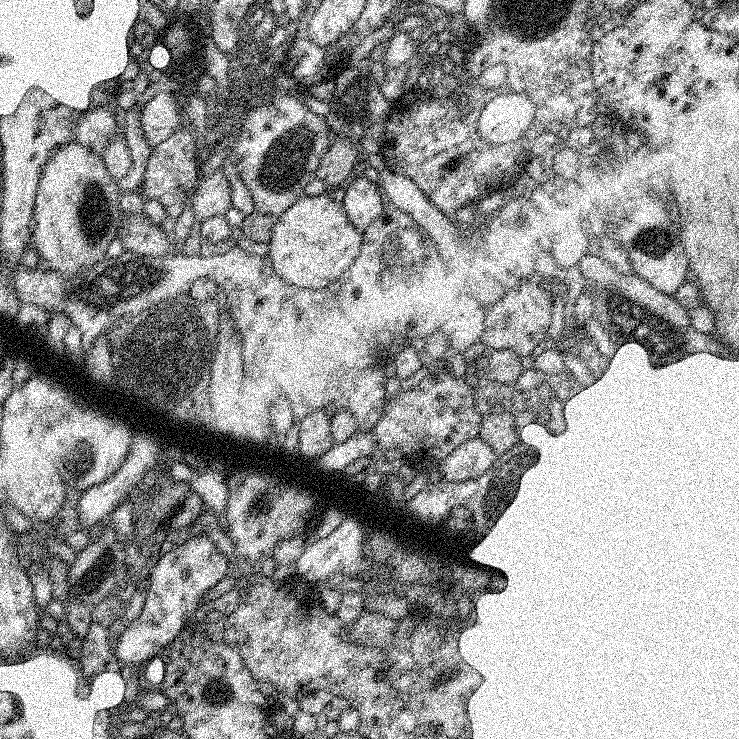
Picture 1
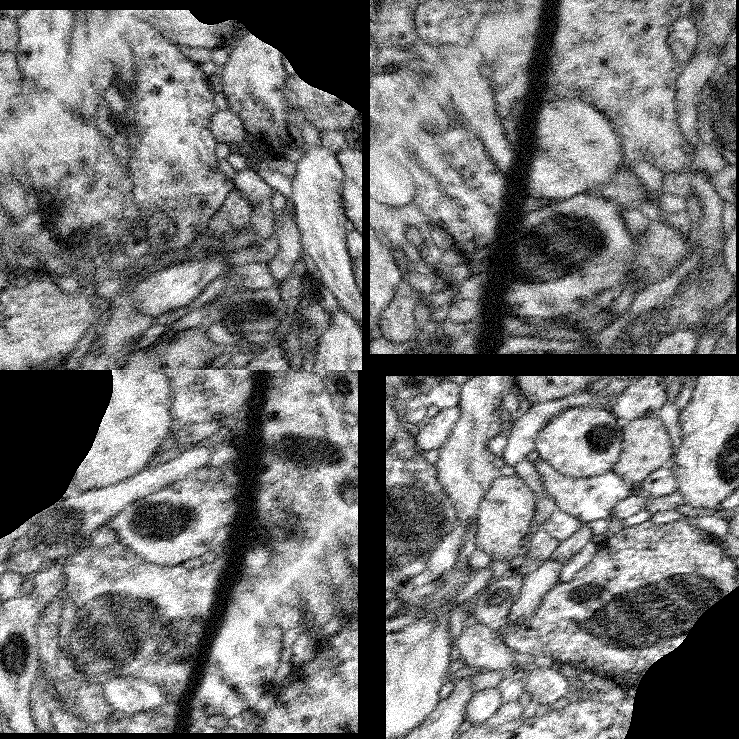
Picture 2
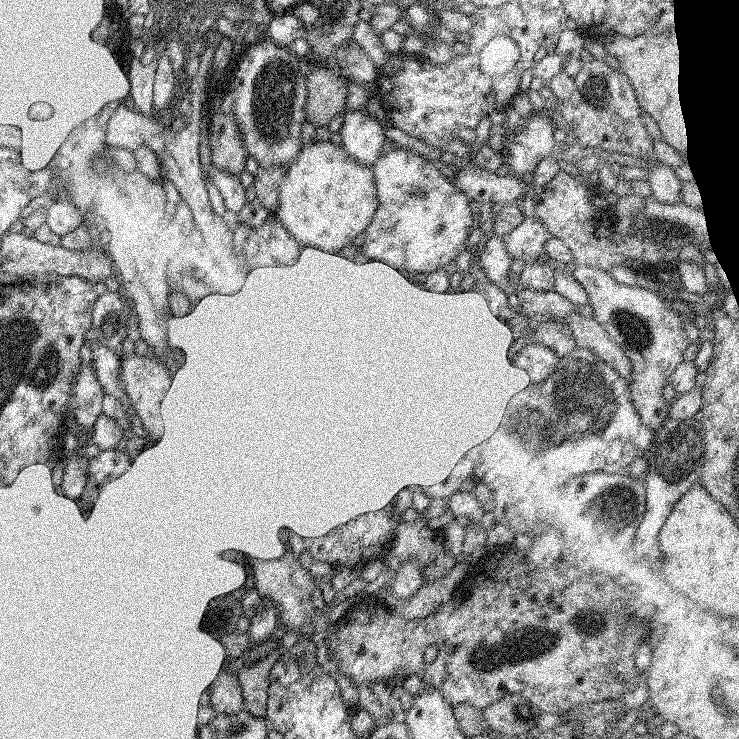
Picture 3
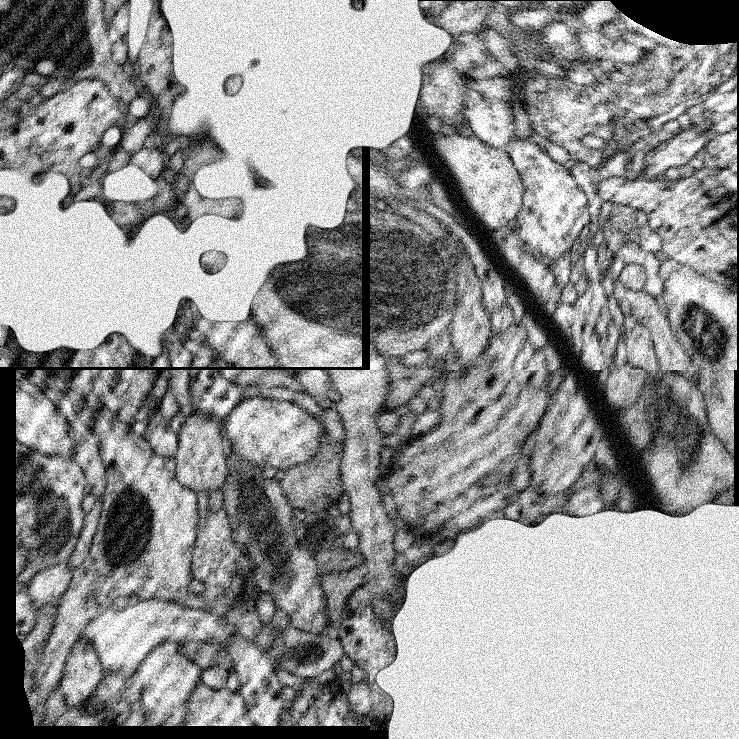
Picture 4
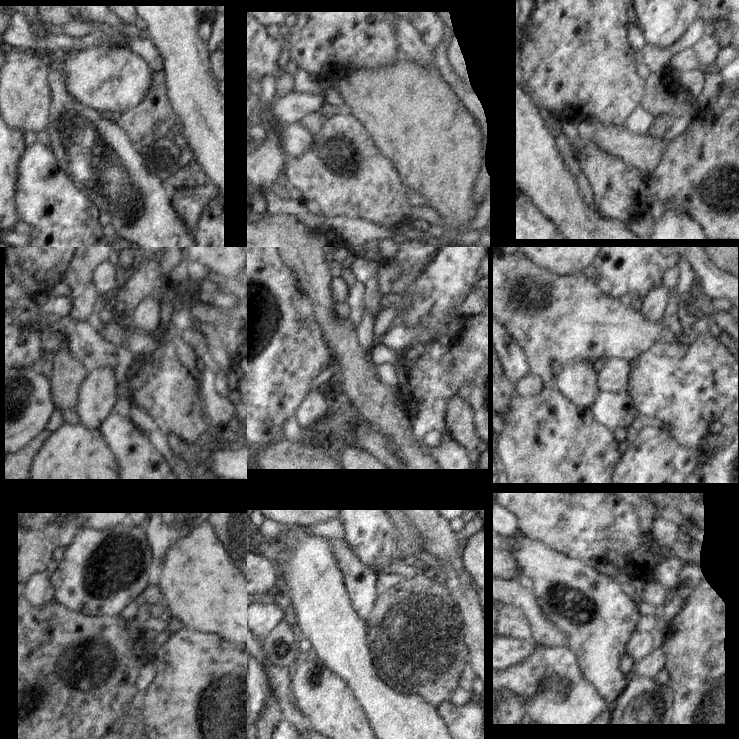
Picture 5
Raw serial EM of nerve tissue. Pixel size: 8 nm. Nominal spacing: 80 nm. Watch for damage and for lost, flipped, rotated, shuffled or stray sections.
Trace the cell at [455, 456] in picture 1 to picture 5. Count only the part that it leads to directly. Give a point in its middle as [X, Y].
[503, 653]

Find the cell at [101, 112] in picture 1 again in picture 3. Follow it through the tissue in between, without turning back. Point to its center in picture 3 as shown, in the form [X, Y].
[180, 155]

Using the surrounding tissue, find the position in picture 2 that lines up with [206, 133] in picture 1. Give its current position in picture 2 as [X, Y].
[644, 314]

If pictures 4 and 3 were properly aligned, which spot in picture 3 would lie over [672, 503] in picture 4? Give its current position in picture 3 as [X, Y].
[585, 461]

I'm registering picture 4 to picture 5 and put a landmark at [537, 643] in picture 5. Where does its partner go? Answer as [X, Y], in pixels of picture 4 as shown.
[657, 370]

